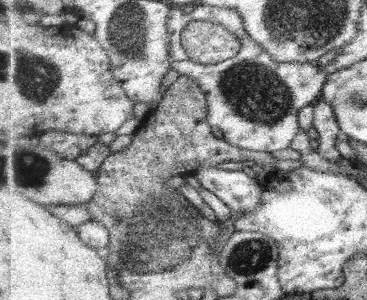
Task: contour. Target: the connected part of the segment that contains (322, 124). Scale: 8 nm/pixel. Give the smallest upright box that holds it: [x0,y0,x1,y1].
[314,100,342,162]

